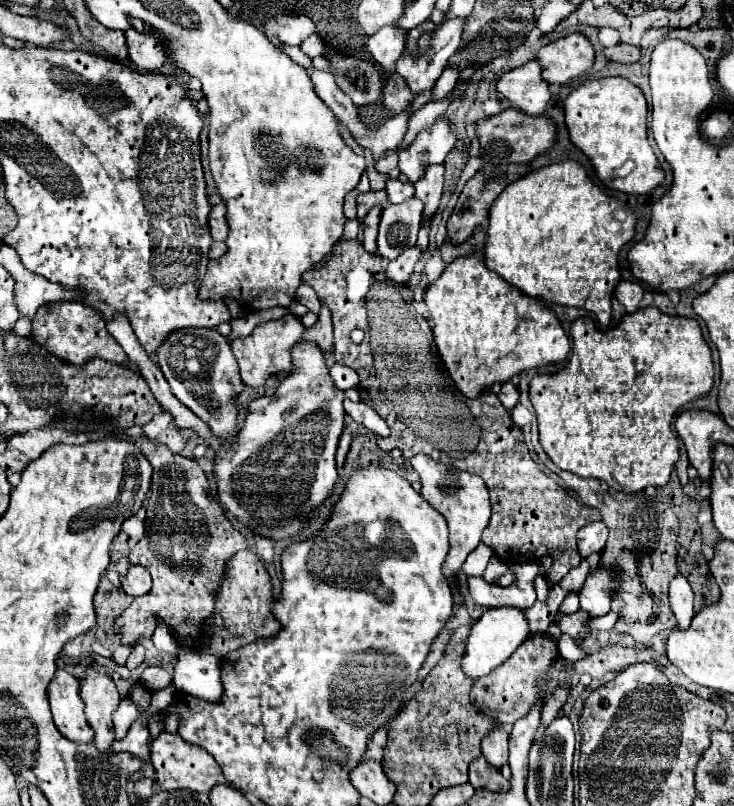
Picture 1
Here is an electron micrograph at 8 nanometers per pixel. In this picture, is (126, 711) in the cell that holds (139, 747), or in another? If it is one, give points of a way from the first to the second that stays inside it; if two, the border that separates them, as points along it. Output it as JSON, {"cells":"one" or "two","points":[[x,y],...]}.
{"cells":"two","points":[[117,740],[122,740],[127,735],[129,728],[132,726],[132,723],[135,720],[137,720],[137,718],[140,718],[145,714]]}

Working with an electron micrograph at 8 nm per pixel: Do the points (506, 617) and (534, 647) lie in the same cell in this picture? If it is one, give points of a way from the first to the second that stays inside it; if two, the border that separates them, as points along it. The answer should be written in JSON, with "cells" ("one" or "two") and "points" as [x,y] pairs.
{"cells":"two","points":[[508,660],[514,654],[514,651],[517,651],[518,647],[521,647],[522,643],[526,642],[526,639],[528,639],[528,637],[532,633]]}

